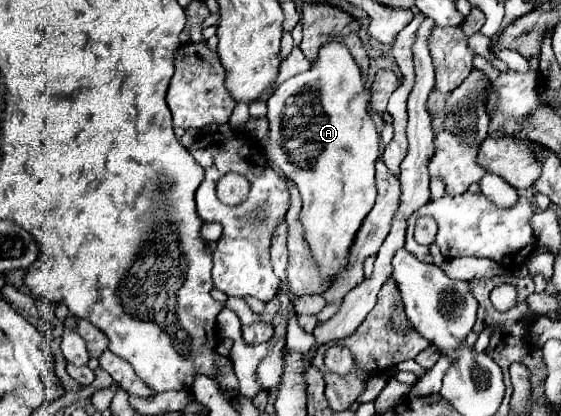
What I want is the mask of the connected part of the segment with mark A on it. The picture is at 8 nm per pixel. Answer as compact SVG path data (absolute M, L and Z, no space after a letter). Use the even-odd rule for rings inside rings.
M329 40L321 46L317 60L309 70L285 80L267 102L267 120L269 120L269 138L263 144L267 158L271 158L285 176L295 182L303 198L301 222L305 228L305 240L313 250L313 258L321 268L321 276L335 280L337 272L345 268L349 246L353 244L353 234L361 228L363 218L375 204L375 162L381 158L381 142L373 118L369 114L373 90L365 84L365 78L355 64L351 52L337 40ZM307 90L317 90L317 104L307 104L295 116L287 116L285 108L289 96L307 94Z

